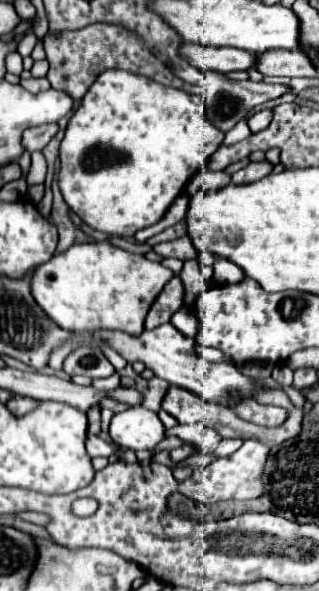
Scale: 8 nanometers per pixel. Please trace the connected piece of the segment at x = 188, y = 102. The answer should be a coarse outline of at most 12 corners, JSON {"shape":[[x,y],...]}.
{"shape":[[103,71],[59,147],[61,195],[133,237],[225,133],[201,95]]}

